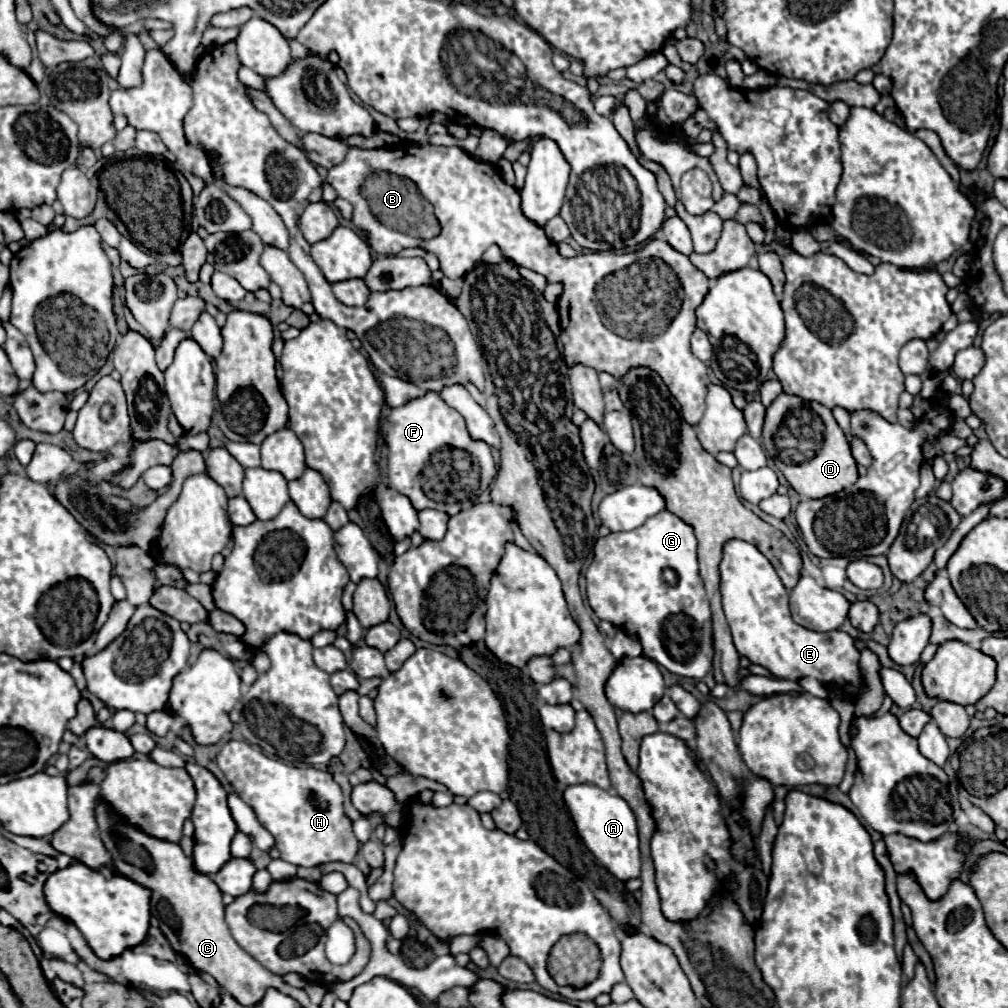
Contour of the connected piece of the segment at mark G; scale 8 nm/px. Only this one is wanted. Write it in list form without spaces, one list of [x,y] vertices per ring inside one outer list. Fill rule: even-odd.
[[[661,511],[637,529],[599,537],[593,551],[595,557],[585,573],[585,579],[587,601],[595,615],[637,637],[643,647],[643,655],[665,667],[669,673],[689,679],[703,679],[713,661],[713,633],[709,599],[697,569],[697,539],[693,529],[673,513]]]

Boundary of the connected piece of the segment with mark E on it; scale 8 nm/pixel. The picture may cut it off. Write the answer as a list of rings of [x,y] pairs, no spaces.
[[[739,539],[725,543],[723,561],[721,561],[721,595],[723,595],[723,611],[733,633],[733,643],[737,651],[745,655],[751,663],[769,669],[779,679],[797,681],[803,675],[811,675],[819,679],[823,685],[835,683],[843,687],[849,701],[855,701],[857,689],[861,687],[861,675],[859,675],[859,651],[855,649],[853,639],[843,631],[817,633],[797,625],[789,613],[789,593],[785,585],[781,583],[777,571],[767,561],[767,557],[751,543],[745,543]]]

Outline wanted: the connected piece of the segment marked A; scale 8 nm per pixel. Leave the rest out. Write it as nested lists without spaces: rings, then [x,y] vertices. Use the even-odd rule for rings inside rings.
[[[591,783],[571,785],[565,789],[563,797],[575,821],[579,837],[583,839],[587,849],[599,859],[599,863],[619,881],[629,881],[633,877],[639,877],[641,855],[639,855],[637,825],[635,825],[635,815],[625,803],[625,799]]]

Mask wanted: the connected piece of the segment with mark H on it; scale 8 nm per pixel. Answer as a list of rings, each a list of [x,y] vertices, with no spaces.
[[[229,741],[219,751],[217,763],[233,791],[255,809],[259,823],[275,837],[281,859],[299,867],[317,867],[329,861],[353,861],[359,841],[343,811],[341,787],[333,781],[331,773],[315,767],[299,769],[285,765],[279,758],[265,757],[247,741]]]

